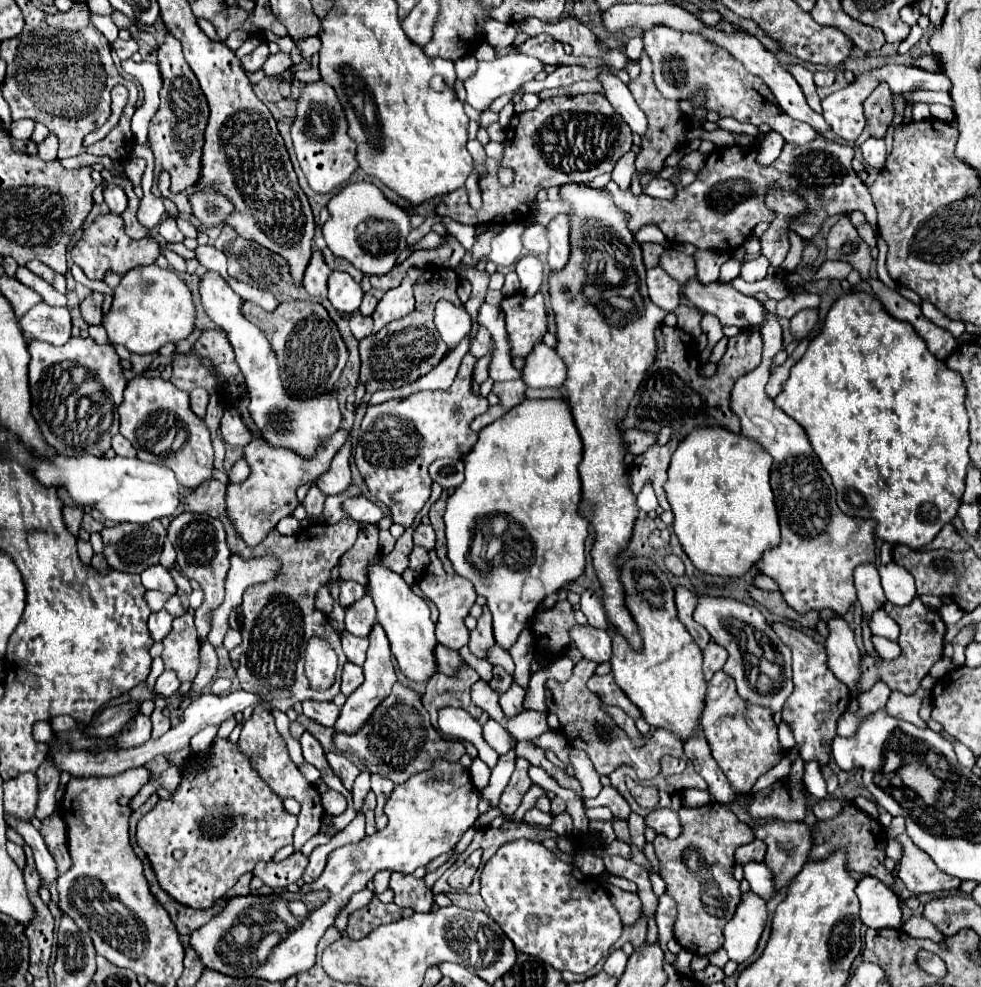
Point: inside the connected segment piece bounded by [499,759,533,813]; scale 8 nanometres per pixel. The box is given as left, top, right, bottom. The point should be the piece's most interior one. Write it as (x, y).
(519, 785)

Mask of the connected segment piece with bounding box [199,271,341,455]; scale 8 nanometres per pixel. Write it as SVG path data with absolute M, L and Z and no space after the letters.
M207 271L199 281L201 301L207 311L207 315L229 335L229 341L233 345L233 351L237 355L237 363L245 375L251 401L249 401L249 413L257 427L263 431L263 439L275 447L289 447L301 455L313 455L313 449L335 433L341 423L341 411L337 407L337 393L325 393L325 397L317 397L313 401L299 401L291 399L279 379L277 359L273 357L273 349L269 341L265 341L265 335L261 329L257 329L253 323L249 323L245 317L241 317L241 297L227 285L227 281L217 271Z

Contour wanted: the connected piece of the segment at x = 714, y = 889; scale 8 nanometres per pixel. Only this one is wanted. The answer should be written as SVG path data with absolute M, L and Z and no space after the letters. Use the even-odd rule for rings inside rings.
M709 803L703 807L685 807L678 811L683 827L681 835L677 839L667 839L657 835L653 841L655 853L661 861L661 877L667 883L667 895L671 895L677 901L677 921L675 921L675 939L681 943L683 949L695 953L695 955L709 955L717 951L723 945L723 927L733 917L737 903L741 901L739 881L735 881L727 871L735 865L733 853L739 845L745 845L753 841L753 831L747 823L739 821L737 815L721 803Z

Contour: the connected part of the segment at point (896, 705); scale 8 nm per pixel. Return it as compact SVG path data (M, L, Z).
M919 689L915 695L903 695L899 691L893 691L889 701L887 701L885 711L895 719L903 719L903 721L909 721L913 725L925 727L925 721L917 715L917 711L921 707L921 701L925 697L927 697L927 691L923 691L923 689Z

